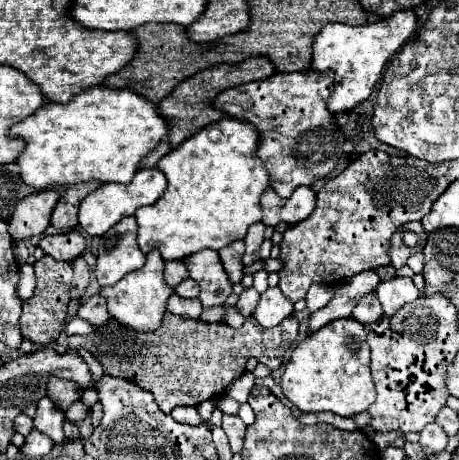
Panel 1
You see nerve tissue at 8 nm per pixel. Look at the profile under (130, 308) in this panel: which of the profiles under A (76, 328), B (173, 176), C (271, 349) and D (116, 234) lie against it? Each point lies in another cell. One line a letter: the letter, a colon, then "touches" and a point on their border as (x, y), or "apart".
A: apart
B: touches (159, 253)
C: touches (137, 329)
D: touches (127, 273)

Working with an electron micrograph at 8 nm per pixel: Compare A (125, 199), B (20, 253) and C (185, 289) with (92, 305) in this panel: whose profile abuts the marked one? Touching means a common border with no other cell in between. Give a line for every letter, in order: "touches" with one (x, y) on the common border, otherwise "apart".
A: apart
B: apart
C: apart

